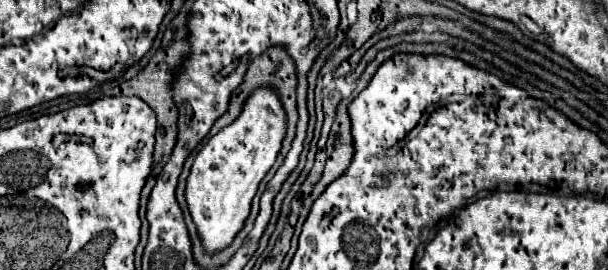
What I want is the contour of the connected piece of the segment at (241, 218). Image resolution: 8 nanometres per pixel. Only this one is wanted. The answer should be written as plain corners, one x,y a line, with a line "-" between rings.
257,86
243,102
241,114
211,136
195,156
185,184
185,202
207,254
225,250
243,228
251,212
251,200
257,194
259,182
275,164
285,132
287,114
277,90
271,86

